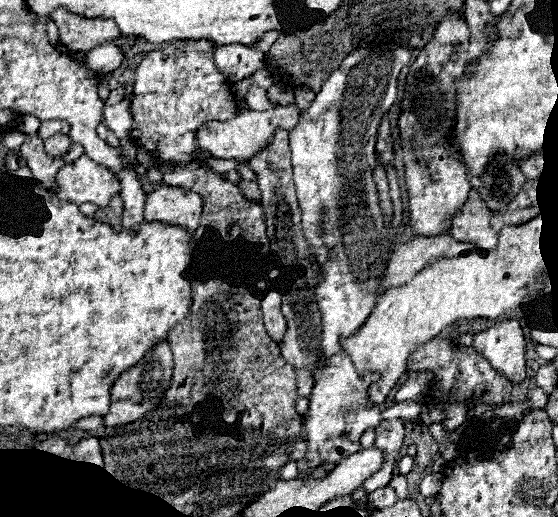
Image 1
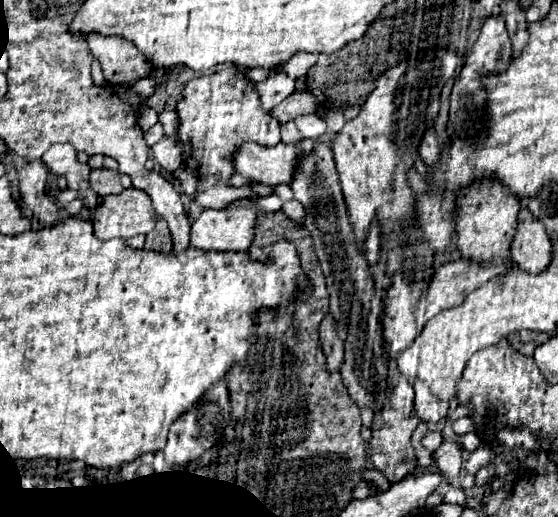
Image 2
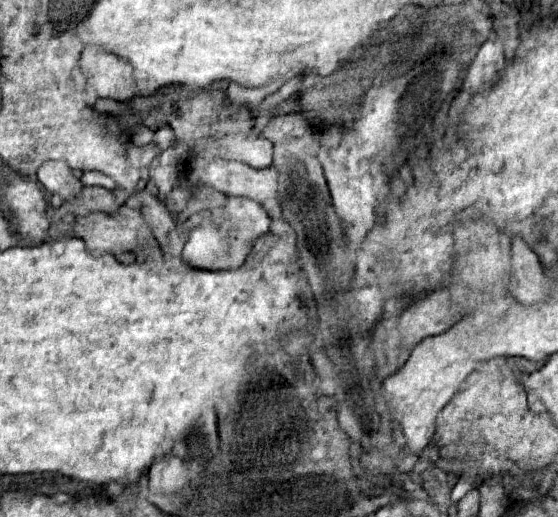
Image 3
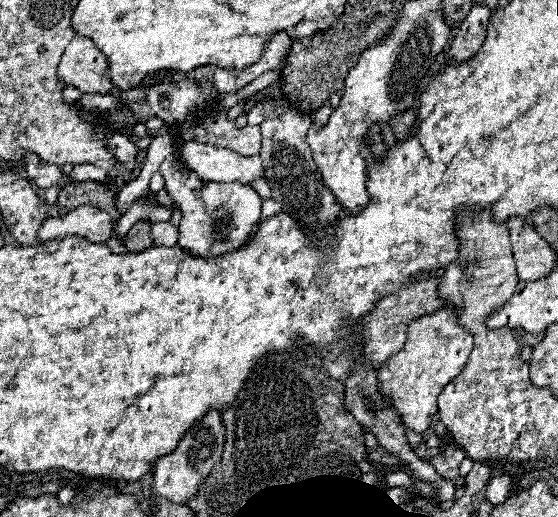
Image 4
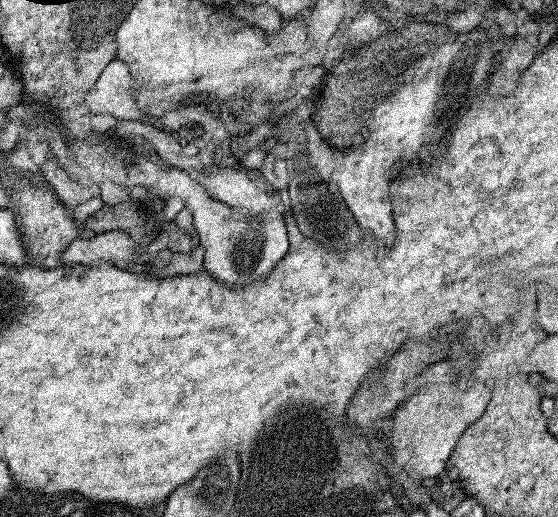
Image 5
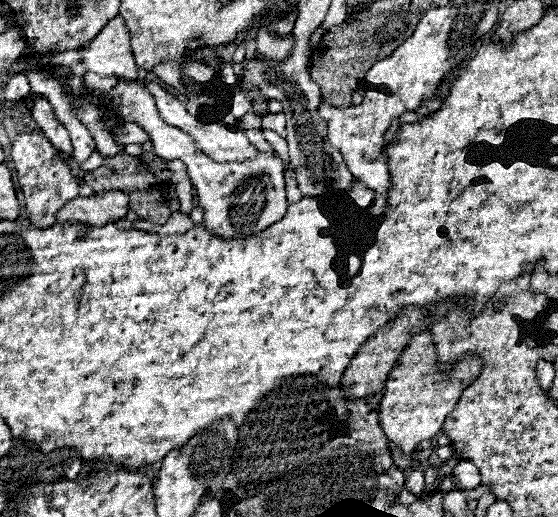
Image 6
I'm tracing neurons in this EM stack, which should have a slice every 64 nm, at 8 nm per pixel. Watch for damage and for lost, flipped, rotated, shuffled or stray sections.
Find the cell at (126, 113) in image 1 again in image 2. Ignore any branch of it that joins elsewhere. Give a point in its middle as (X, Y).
(169, 152)

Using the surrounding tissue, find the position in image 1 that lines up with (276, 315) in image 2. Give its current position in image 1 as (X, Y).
(222, 289)

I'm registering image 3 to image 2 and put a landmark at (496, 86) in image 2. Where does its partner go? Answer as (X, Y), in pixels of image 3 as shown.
(491, 112)

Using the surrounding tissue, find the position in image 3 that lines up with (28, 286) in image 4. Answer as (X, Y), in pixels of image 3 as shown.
(31, 288)

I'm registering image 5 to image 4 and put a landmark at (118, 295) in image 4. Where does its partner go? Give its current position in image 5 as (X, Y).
(141, 321)

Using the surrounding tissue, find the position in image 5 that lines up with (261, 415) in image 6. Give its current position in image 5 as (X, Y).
(264, 455)

